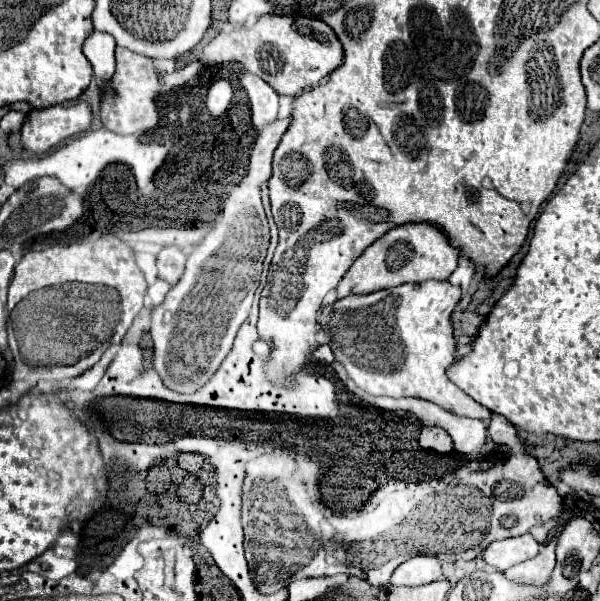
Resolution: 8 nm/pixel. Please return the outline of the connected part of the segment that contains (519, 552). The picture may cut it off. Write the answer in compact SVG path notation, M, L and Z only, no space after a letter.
M526 533L524 536L518 536L518 538L504 538L504 540L492 542L482 552L482 556L496 570L508 570L516 562L522 562L522 560L536 556L539 550L540 544L530 536L530 533Z

